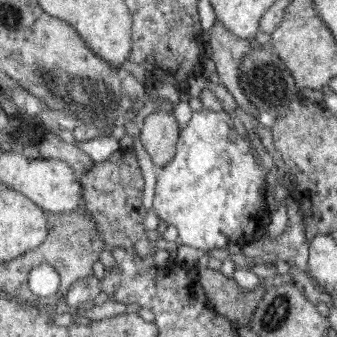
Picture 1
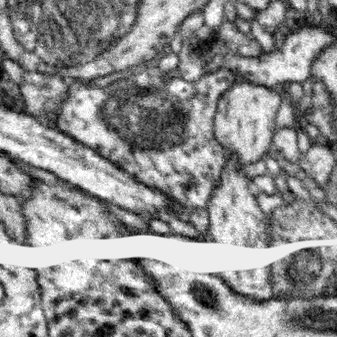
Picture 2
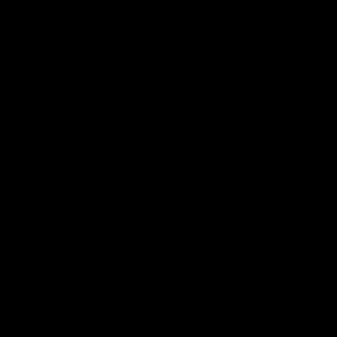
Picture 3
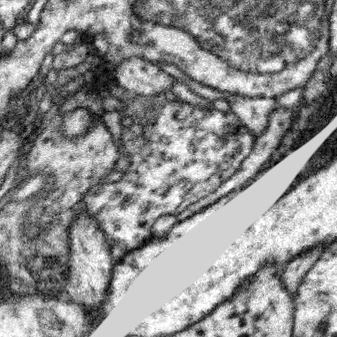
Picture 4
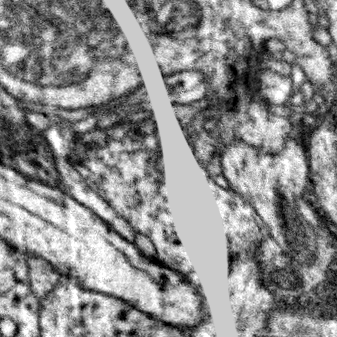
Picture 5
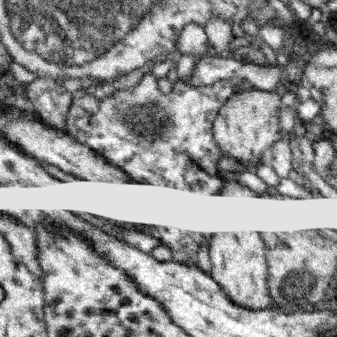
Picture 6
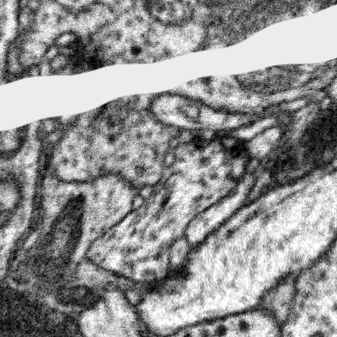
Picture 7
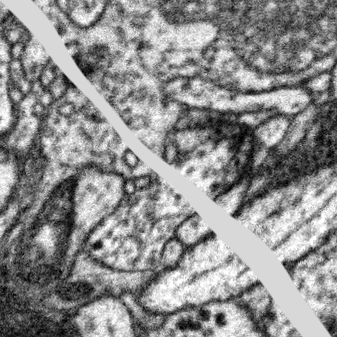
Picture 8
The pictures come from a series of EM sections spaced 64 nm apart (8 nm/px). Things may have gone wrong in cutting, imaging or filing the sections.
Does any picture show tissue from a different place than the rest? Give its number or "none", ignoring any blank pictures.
1

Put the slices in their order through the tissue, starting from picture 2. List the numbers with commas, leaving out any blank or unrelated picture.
2, 6, 4, 5, 7, 8

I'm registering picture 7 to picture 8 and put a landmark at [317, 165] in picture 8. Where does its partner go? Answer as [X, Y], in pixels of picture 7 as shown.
[305, 178]

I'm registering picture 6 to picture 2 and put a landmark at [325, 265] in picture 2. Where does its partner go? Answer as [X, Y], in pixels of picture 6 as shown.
[325, 277]

